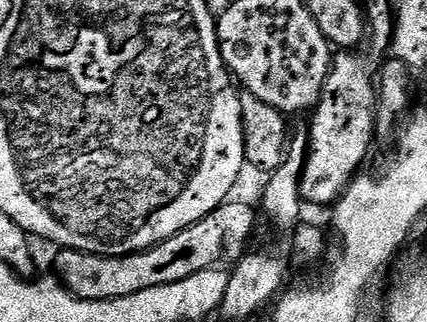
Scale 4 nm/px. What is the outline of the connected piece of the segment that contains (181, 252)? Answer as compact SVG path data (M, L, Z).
M234 201L220 205L205 219L185 227L185 231L177 231L177 235L173 235L153 247L142 249L139 253L130 253L120 257L106 257L96 253L82 253L76 249L60 248L56 252L59 254L55 257L56 271L54 270L54 272L64 287L73 296L80 297L81 300L112 301L113 299L121 299L125 295L137 295L137 291L149 291L149 287L181 283L181 279L189 279L189 275L197 275L197 271L223 267L228 263L237 262L248 252L249 246L247 244L250 243L251 236L255 233L255 213L249 206Z

